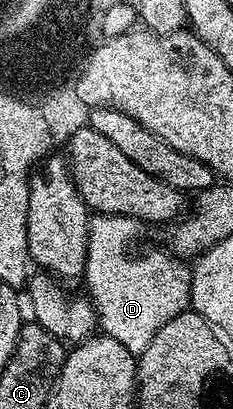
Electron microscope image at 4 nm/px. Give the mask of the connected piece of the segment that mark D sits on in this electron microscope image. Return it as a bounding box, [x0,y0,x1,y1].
[82,214,192,356]

